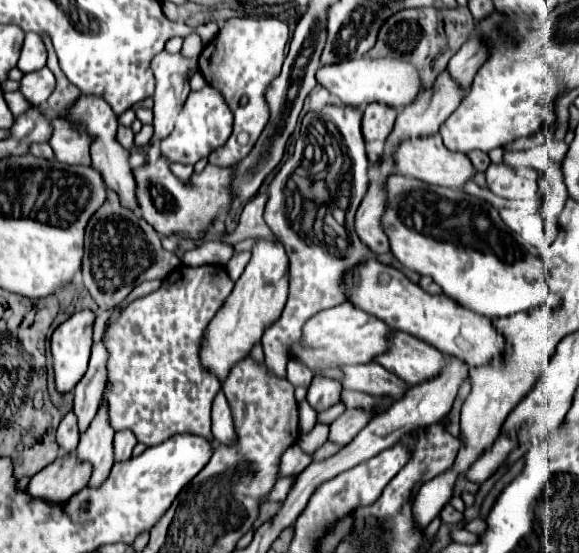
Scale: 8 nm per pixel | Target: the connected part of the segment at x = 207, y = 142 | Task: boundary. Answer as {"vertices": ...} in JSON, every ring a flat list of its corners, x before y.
{"vertices":[[203,87,197,93,189,93,187,103,177,117,173,133,161,143,161,153,167,157,167,161,195,165,199,159,209,157,211,151,223,147,223,143,227,143,231,135,231,129,233,129,233,115,225,99,219,95,219,91,213,91,213,87]]}

